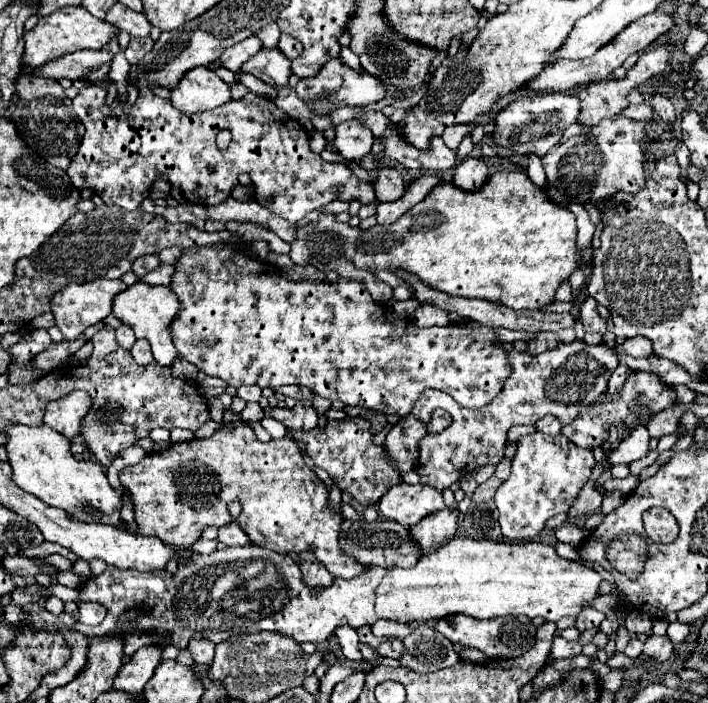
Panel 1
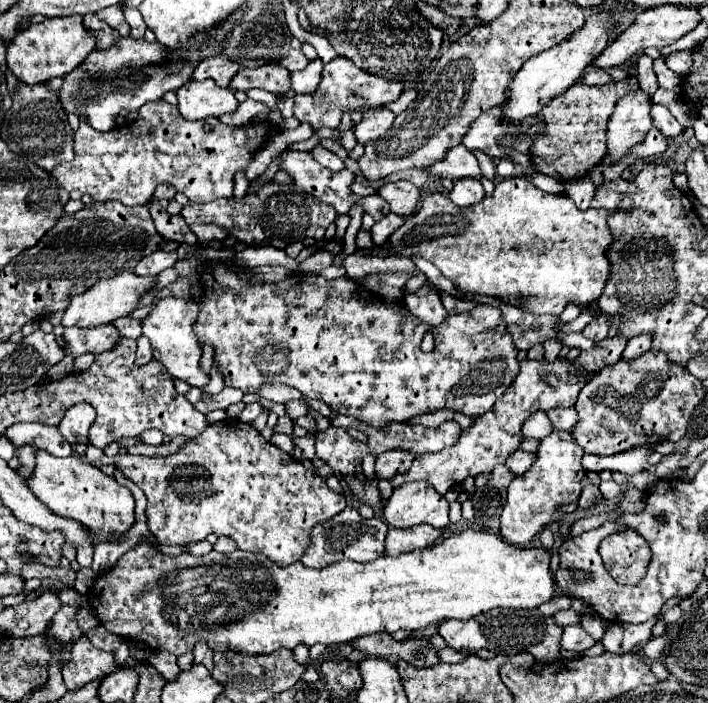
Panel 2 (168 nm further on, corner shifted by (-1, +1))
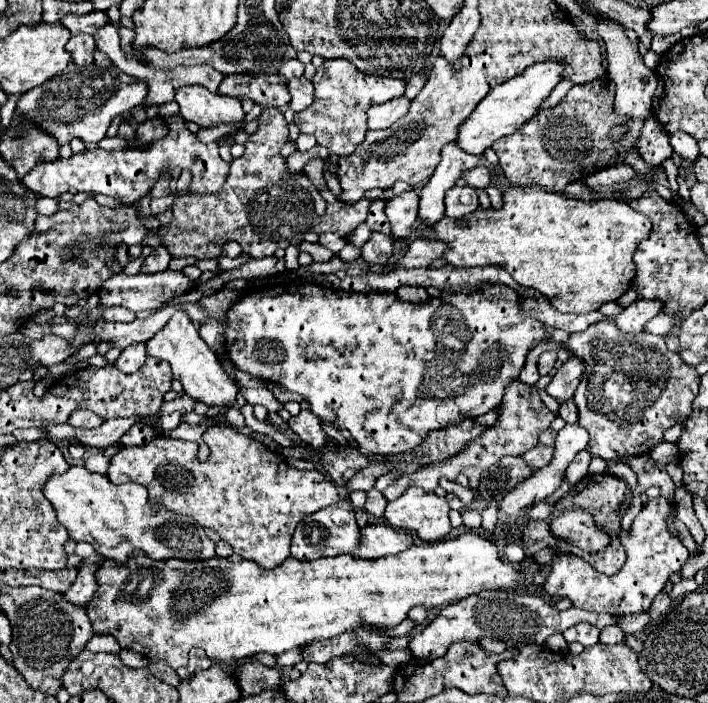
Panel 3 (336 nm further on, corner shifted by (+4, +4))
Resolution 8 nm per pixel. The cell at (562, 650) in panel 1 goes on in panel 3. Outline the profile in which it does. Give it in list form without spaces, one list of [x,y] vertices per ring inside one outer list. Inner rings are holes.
[[[577,623],[573,627],[569,627],[565,633],[563,633],[565,641],[567,643],[581,643],[583,647],[591,647],[591,645],[597,645],[599,643],[599,629],[591,623]]]

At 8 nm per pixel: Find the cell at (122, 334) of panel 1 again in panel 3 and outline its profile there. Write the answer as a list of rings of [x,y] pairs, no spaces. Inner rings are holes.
[[[111,307],[109,311],[103,311],[103,317],[109,319],[109,321],[123,321],[123,323],[129,323],[135,319],[135,313],[133,311],[125,311],[121,307]]]

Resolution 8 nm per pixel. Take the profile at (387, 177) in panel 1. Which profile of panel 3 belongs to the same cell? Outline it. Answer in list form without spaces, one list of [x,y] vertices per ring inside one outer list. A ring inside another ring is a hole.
[[[413,189],[405,191],[401,195],[395,195],[393,199],[387,201],[385,213],[387,213],[391,227],[393,227],[391,237],[395,241],[409,239],[411,227],[417,219],[417,213],[419,213],[419,195]]]

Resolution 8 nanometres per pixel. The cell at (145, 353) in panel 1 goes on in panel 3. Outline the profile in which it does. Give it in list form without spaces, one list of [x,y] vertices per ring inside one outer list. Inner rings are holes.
[[[137,343],[133,347],[127,347],[121,351],[119,359],[115,361],[115,367],[123,373],[133,373],[137,371],[143,363],[145,363],[147,355],[145,355],[145,343]]]

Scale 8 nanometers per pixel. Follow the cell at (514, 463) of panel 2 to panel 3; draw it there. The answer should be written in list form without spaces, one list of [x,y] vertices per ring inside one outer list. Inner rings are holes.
[[[537,445],[537,447],[529,449],[527,453],[523,453],[521,457],[525,459],[525,463],[529,463],[529,467],[531,467],[531,469],[541,469],[541,467],[545,467],[545,463],[549,463],[551,453],[553,453],[553,447]]]

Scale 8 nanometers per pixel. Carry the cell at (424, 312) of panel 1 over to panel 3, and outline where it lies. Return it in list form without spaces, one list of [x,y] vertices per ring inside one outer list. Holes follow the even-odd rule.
[[[401,285],[397,291],[397,297],[405,303],[415,303],[415,305],[421,305],[421,303],[427,303],[429,301],[429,295],[423,287],[413,287],[413,285]]]

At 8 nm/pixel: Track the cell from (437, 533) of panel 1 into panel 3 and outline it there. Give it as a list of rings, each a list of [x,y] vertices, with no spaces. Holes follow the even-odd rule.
[[[371,525],[361,531],[361,547],[353,553],[353,557],[361,559],[377,559],[385,555],[395,555],[405,551],[415,543],[415,537],[407,531],[393,531],[387,525]]]

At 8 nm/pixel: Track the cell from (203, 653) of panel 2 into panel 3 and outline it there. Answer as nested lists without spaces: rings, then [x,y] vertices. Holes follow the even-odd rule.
[[[191,649],[189,651],[189,665],[187,665],[187,669],[189,669],[191,675],[197,669],[209,669],[211,665],[213,665],[213,661],[205,655],[205,651],[201,651],[201,649]]]

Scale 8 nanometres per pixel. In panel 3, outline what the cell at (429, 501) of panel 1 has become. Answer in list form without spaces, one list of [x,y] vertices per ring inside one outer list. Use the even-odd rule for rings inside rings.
[[[413,487],[387,505],[385,519],[393,529],[417,533],[423,541],[437,541],[451,533],[447,513],[445,497]]]

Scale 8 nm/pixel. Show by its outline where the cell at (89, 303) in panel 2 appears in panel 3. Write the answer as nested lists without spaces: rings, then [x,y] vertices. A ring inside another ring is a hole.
[[[161,271],[161,273],[137,273],[137,275],[127,275],[127,273],[117,273],[111,275],[103,287],[97,291],[99,305],[101,307],[127,307],[131,311],[143,311],[143,309],[157,309],[161,303],[169,301],[173,295],[181,295],[193,287],[193,281],[189,281],[181,271]]]

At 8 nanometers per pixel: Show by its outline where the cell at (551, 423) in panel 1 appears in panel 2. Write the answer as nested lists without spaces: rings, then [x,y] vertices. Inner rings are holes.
[[[554,408],[546,412],[556,430],[572,430],[578,422],[578,414],[574,408]]]

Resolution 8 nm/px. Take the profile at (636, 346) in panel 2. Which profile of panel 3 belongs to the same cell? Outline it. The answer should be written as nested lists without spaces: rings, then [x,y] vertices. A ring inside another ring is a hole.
[[[657,315],[651,321],[647,321],[643,331],[655,333],[655,335],[665,335],[669,331],[669,327],[673,327],[673,319],[669,319],[667,315]]]

